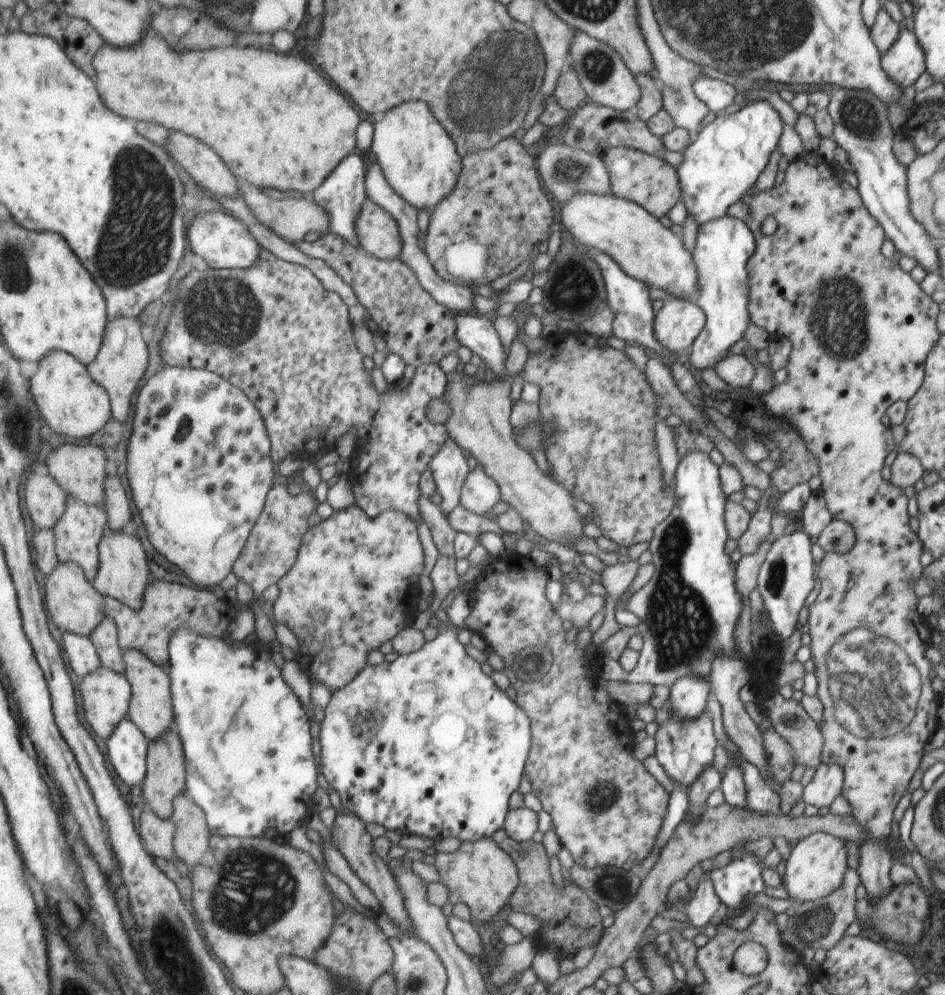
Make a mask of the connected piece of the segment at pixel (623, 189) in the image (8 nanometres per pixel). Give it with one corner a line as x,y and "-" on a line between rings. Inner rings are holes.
631,147
608,148
599,157
609,177
610,192
641,205
654,217
661,218
679,200
679,194
682,194
675,170
663,159
653,158
653,155
643,154

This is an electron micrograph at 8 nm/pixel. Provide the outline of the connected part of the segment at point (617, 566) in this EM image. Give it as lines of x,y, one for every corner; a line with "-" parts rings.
637,561
618,562
607,565
600,573
601,584
606,592
602,607
603,622
598,630
591,634
591,644
595,646
602,644
609,636
622,629
623,626
614,619
614,608
617,606
619,596
633,582
638,566

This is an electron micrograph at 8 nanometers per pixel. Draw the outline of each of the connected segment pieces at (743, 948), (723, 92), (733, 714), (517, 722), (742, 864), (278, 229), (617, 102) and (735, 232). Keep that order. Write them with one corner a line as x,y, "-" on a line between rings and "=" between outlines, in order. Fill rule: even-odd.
747,940
734,950
731,965
737,972
752,978
764,970
768,958
767,951
761,944
=
701,77
692,83
692,89
695,96
706,104
708,110
719,112
723,108
727,108
733,103
735,96
735,87
722,80
710,79
709,77
=
717,653
710,662
708,672
708,690
715,696
715,700
719,703
721,710
722,726
725,730
727,738
735,746
741,756
745,758
747,762
755,765
755,768
759,770
759,774
763,773
764,782
767,787
773,789
777,794
779,785
777,785
770,776
769,767
762,751
762,738
758,731
757,725
747,715
745,709
743,709
743,703
739,698
739,689
752,679
750,668
747,666
744,660
732,659
730,656
=
457,626
440,631
432,641
427,641
417,652
399,655
392,662
383,661
377,666
369,665
339,691
332,693
331,702
325,708
325,716
320,727
321,762
319,769
328,782
340,796
345,809
359,815
367,824
375,822
385,829
402,830
403,833
419,834
433,840
453,838
462,841
477,842
492,837
495,832
504,828
507,818
507,800
509,795
517,789
519,778
523,774
523,764
527,762
529,748
529,722
527,714
523,714
501,690
493,678
489,678
481,664
474,660
463,644
459,644
456,632
465,626
=
740,846
731,850
733,859
721,869
710,872
710,881
715,896
725,908
738,909
744,900
757,893
765,893
763,877
759,874
757,860
753,854
740,852
=
239,179
237,184
239,184
238,189
242,195
241,199
250,206
253,214
282,239
287,239
293,243
295,240
308,240
330,232
330,220
327,211
316,203
312,195
304,195
305,198
302,200
291,197
276,200
249,181
=
574,30
568,48
570,68
578,76
582,91
598,105
611,107
616,111
626,111
636,106
640,98
640,87
635,74
621,60
620,53
609,45
=
722,216
698,226
692,254
699,274
695,304
705,312
706,320
703,330
696,336
688,352
689,364
697,370
714,370
729,354
729,348
743,338
743,332
749,326
747,298
750,298
750,292
745,262
755,250
749,229
743,221
730,216

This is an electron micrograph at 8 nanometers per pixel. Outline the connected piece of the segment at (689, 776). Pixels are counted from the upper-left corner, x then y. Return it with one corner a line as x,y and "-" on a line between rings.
667,700
663,702
660,708
655,710
654,721
656,722
656,729
652,737
655,743
655,757
670,780
689,788
696,776
700,775
700,772
705,767
711,765
713,748
718,746
717,740
713,736
711,718
709,718
707,711
703,711
698,717
690,721
668,720
669,714
670,704

